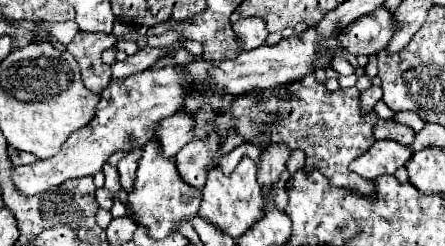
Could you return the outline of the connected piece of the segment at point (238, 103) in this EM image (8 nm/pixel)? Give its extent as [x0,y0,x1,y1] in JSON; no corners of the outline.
[184,73,378,199]

